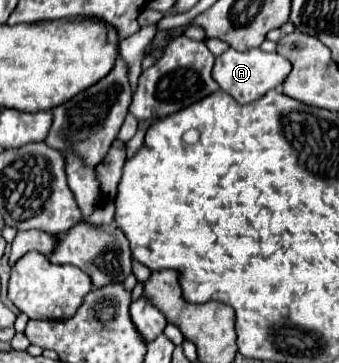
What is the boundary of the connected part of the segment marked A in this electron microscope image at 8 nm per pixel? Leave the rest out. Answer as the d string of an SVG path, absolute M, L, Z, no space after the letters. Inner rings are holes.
M228 48L222 56L216 58L212 74L214 74L216 82L220 84L220 88L224 92L228 92L238 104L250 104L250 102L262 98L268 90L280 88L282 82L286 80L286 76L290 74L290 70L292 70L290 62L276 52L268 54L260 48L250 48L250 50L238 52L238 50Z

